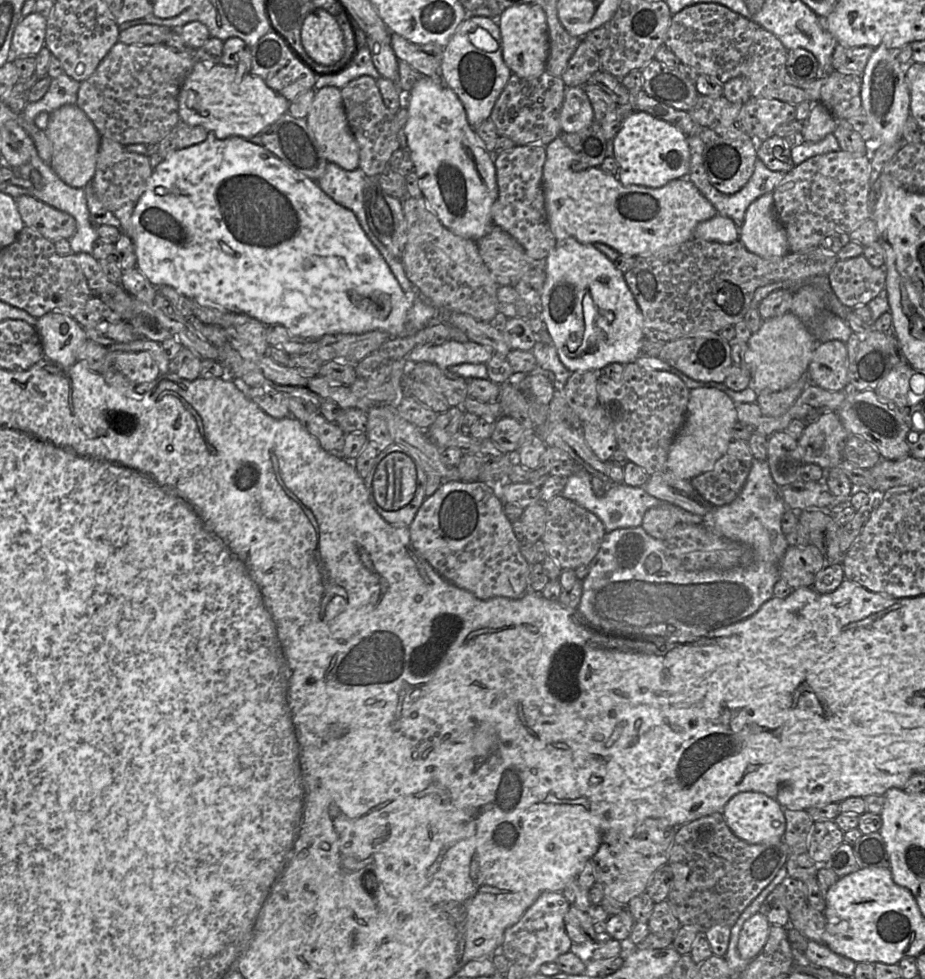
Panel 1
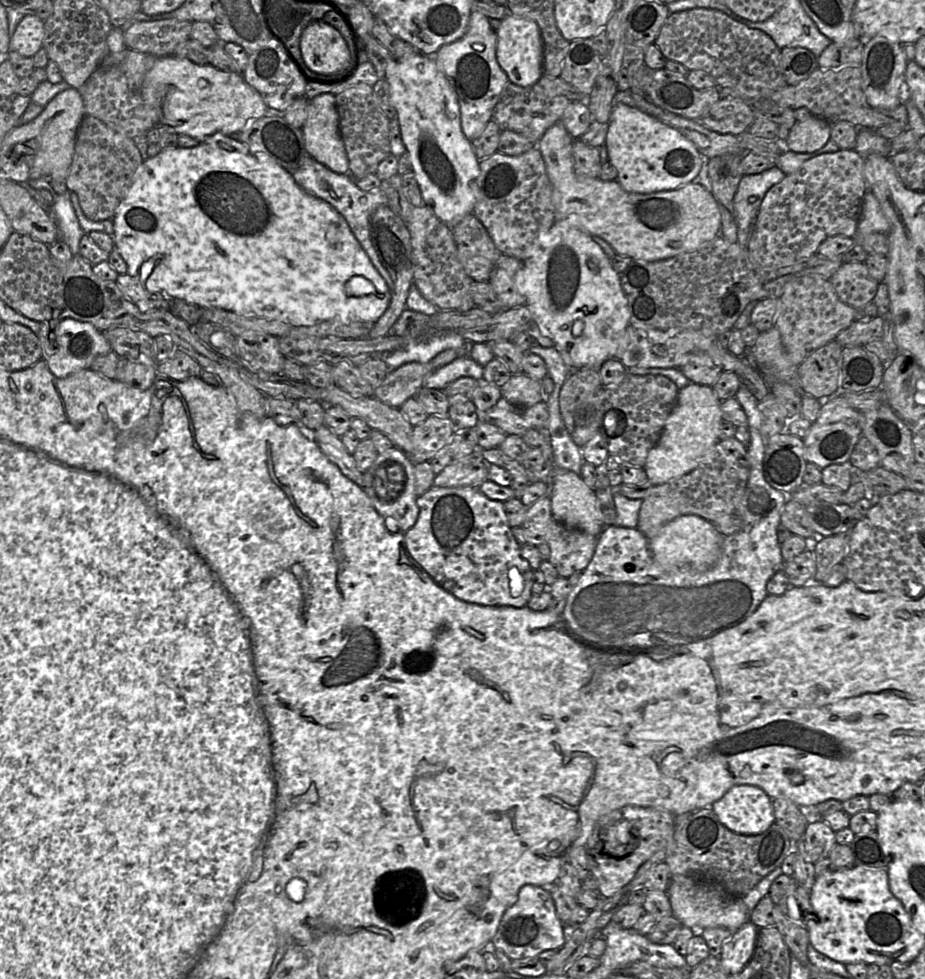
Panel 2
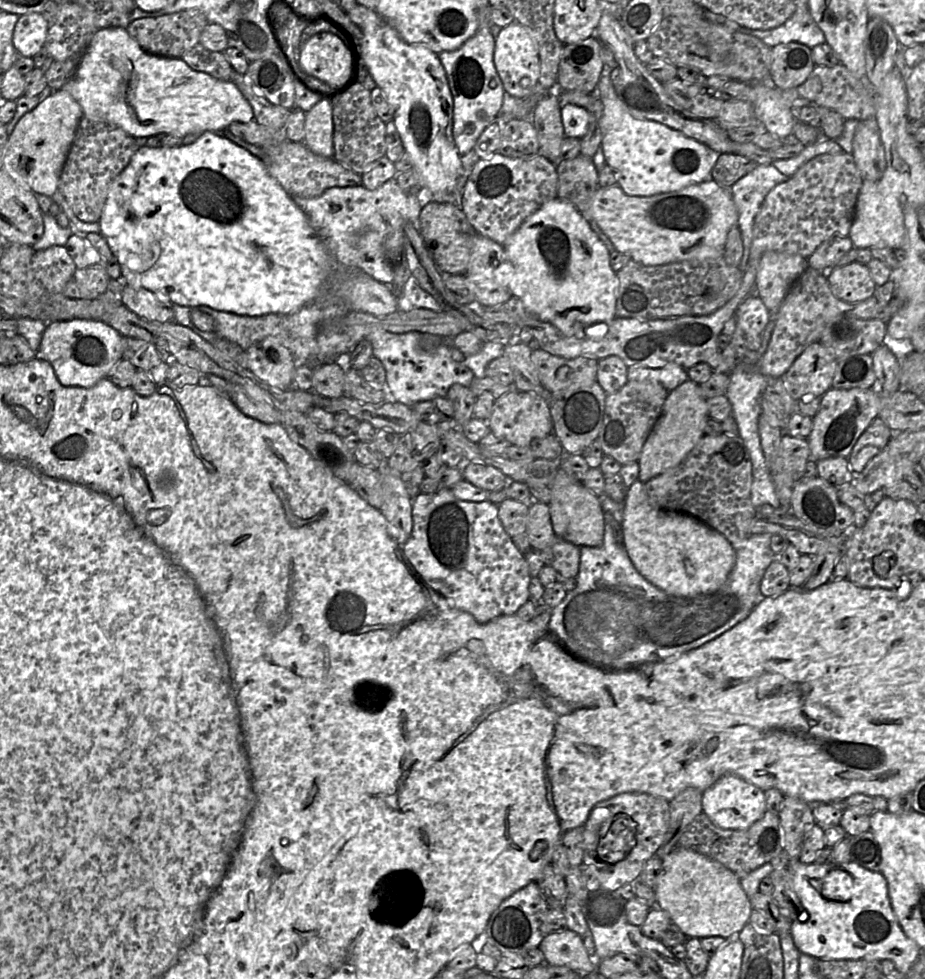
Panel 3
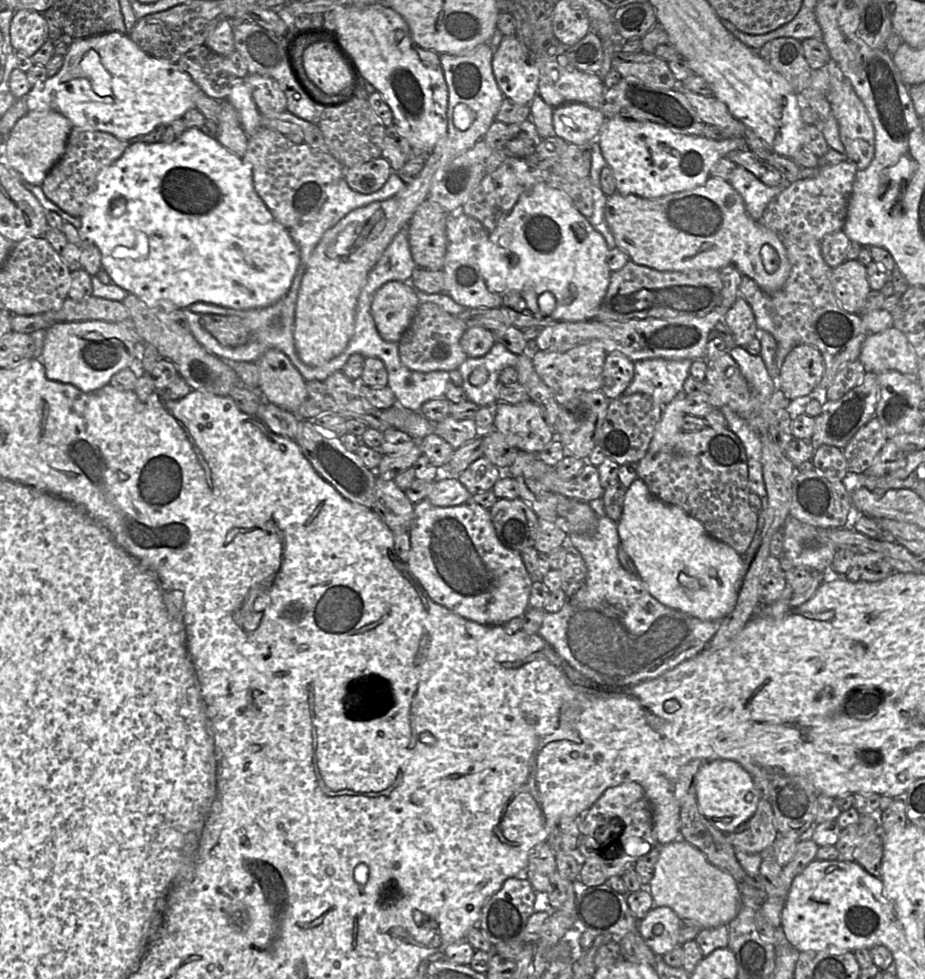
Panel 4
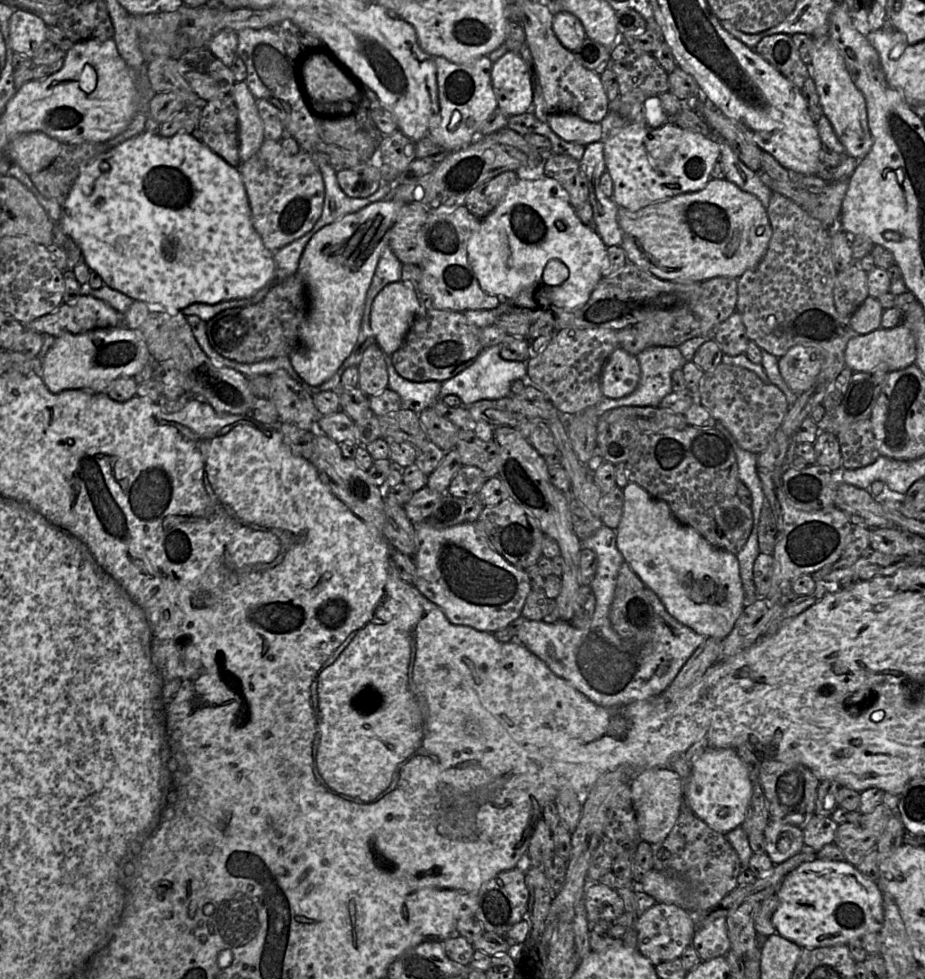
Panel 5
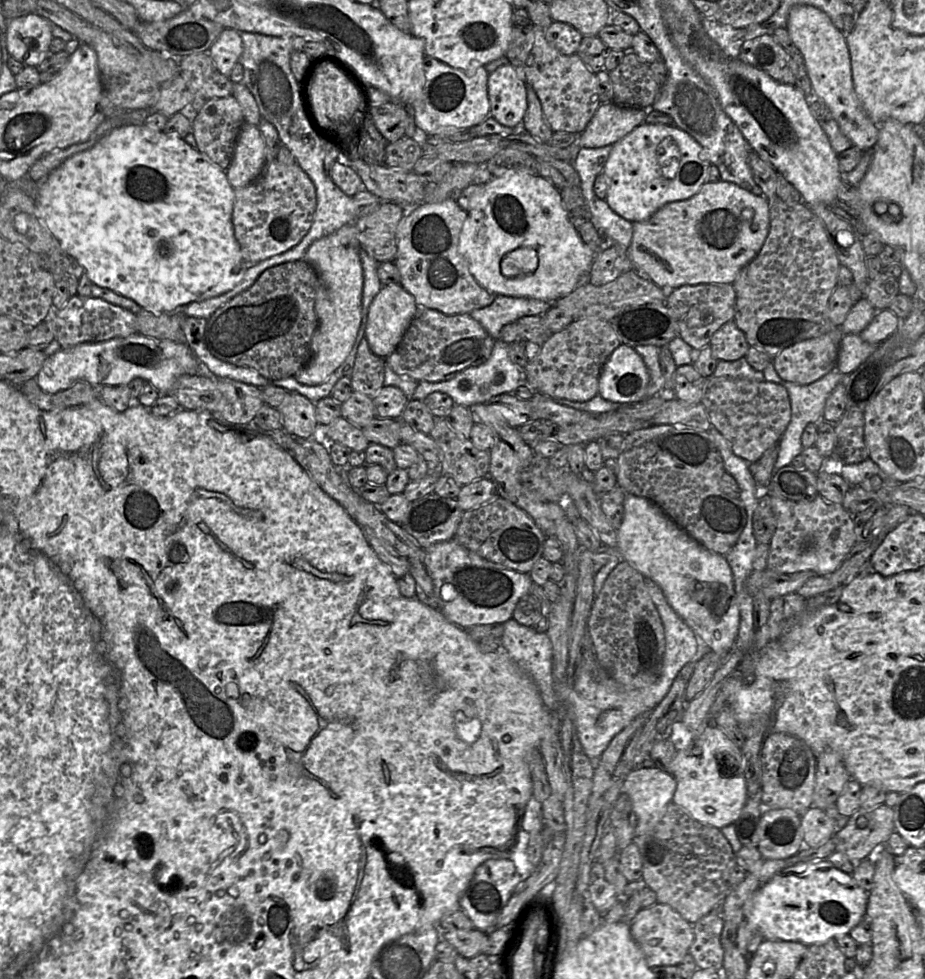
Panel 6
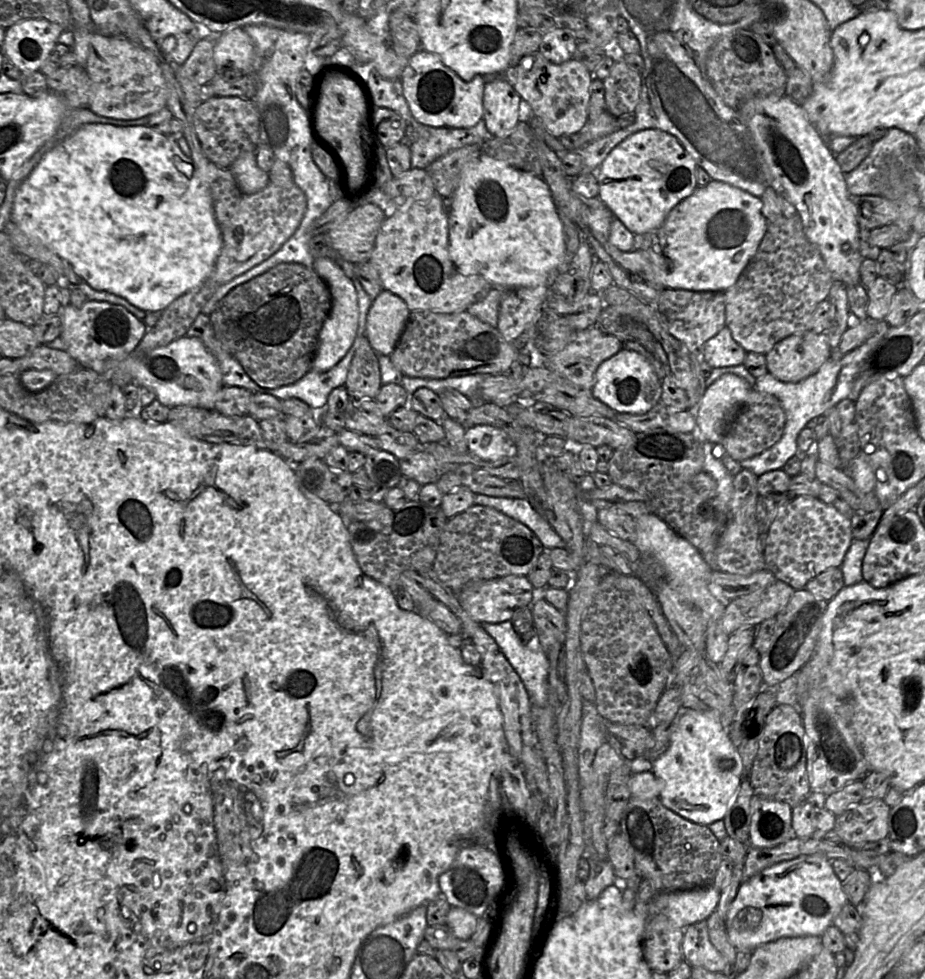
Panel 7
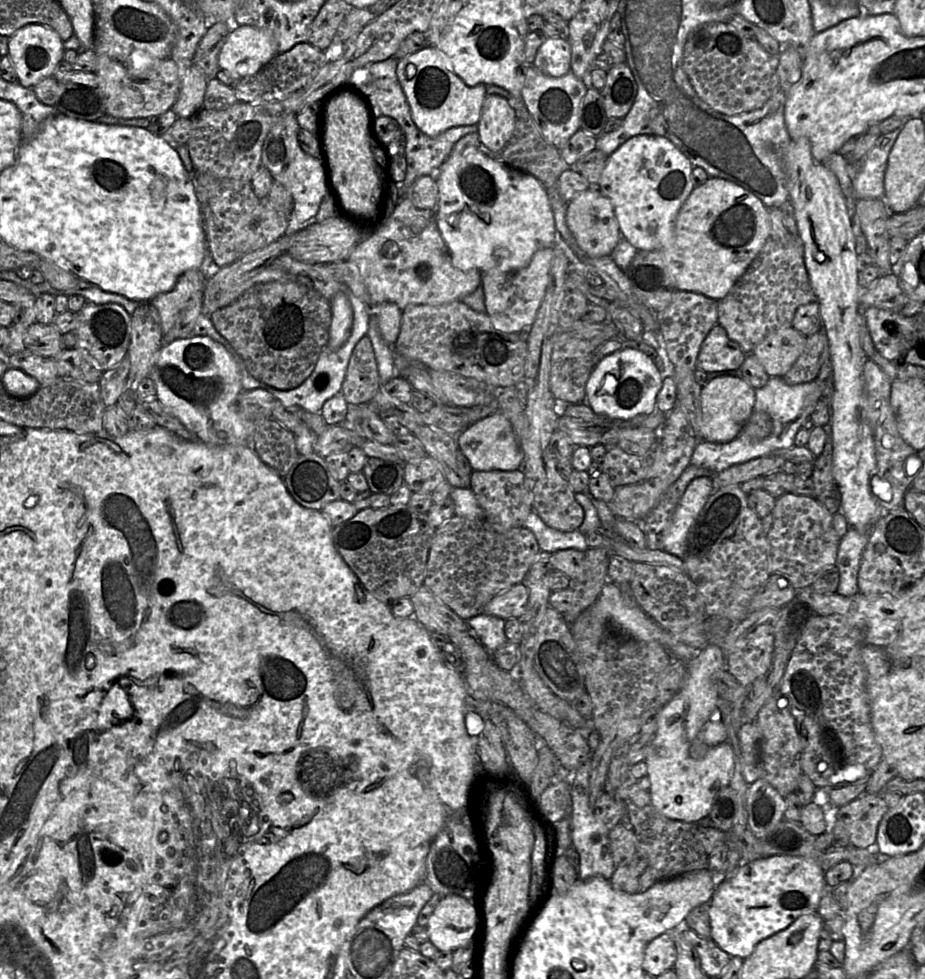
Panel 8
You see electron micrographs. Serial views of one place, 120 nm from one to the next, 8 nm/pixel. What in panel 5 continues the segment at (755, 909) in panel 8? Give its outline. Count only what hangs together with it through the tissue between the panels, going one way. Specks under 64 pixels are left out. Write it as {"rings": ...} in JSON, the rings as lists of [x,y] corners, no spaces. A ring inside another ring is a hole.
{"rings":[[[814,859],[800,864],[788,873],[777,890],[778,906],[772,923],[776,933],[801,948],[814,949],[846,945],[850,940],[867,933],[878,933],[883,926],[883,899],[876,882],[864,877],[852,864],[844,861]]]}

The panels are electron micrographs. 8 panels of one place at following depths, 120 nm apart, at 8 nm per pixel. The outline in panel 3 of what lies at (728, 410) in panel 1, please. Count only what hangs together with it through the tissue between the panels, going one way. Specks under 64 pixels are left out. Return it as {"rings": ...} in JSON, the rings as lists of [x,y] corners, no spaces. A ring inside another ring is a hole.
{"rings":[[[688,379],[669,392],[662,413],[651,430],[638,459],[639,479],[644,484],[668,469],[678,466],[705,435],[709,419],[706,398],[701,395],[699,384]]]}

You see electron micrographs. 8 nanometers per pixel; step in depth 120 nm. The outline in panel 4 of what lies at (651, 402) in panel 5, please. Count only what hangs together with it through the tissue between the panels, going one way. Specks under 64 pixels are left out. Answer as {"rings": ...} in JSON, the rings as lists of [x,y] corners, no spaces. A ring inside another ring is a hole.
{"rings":[[[653,358],[634,362],[634,377],[622,395],[643,393],[661,406],[683,391],[692,360]]]}

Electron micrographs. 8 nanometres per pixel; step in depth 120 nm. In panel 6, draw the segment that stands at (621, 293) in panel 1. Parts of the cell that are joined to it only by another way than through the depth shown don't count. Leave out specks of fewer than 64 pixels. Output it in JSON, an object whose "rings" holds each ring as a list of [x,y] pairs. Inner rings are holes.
{"rings":[[[527,172],[493,176],[482,185],[480,193],[470,200],[458,247],[469,272],[488,292],[547,302],[555,302],[574,291],[593,263],[593,251],[567,219],[559,189],[548,179]],[[522,247],[536,251],[537,269],[530,275],[504,276],[500,268],[503,257]]]}

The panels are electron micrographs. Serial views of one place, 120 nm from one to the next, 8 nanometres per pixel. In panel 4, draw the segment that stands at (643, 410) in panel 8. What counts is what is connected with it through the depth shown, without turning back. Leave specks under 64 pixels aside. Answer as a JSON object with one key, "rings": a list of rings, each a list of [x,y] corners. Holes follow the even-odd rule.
{"rings":[[[619,351],[606,355],[602,370],[600,391],[607,398],[615,399],[623,394],[634,377],[634,362]]]}

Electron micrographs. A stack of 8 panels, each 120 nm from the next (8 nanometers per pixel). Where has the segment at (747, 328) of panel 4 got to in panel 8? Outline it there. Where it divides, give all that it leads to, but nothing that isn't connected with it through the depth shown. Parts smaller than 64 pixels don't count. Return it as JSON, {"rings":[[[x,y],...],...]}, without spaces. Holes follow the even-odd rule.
{"rings":[[[716,324],[701,344],[696,368],[707,373],[740,370],[746,353],[731,340],[726,330]]]}

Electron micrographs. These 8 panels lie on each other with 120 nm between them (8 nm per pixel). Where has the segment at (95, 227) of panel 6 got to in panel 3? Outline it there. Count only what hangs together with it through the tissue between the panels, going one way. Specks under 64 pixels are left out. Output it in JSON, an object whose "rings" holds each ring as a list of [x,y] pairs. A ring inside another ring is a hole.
{"rings":[[[203,132],[189,145],[178,147],[139,148],[127,167],[113,182],[100,219],[101,233],[106,238],[122,269],[122,277],[134,287],[141,287],[163,297],[172,304],[196,308],[208,306],[215,310],[243,316],[289,314],[314,303],[321,295],[331,269],[323,243],[311,228],[307,217],[293,198],[267,172],[262,162],[247,150],[225,139],[221,132]]]}

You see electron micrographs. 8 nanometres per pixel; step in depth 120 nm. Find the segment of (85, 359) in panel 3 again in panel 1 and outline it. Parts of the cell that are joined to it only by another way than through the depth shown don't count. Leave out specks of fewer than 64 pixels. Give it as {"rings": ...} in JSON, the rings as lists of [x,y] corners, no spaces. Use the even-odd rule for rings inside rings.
{"rings":[[[49,312],[37,319],[44,359],[62,367],[78,362],[78,350],[87,340],[85,329],[72,317],[61,312]]]}

